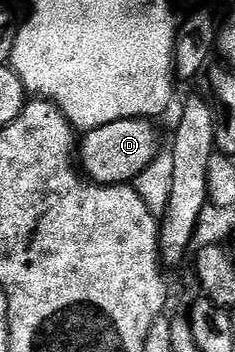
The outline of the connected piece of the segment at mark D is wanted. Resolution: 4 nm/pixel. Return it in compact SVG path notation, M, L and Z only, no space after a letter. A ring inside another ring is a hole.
M126 118L113 120L113 124L101 124L101 128L86 131L77 146L77 162L82 173L97 186L125 186L134 183L160 153L159 134L155 131L155 125L154 121L146 118Z

